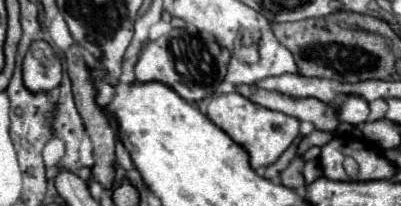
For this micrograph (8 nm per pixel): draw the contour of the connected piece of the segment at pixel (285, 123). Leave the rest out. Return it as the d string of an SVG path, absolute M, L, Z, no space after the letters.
M238 93L214 95L208 103L206 115L214 125L218 125L224 133L228 133L234 139L234 143L238 143L250 155L252 169L258 169L262 165L264 167L272 165L290 147L290 143L298 137L298 125L300 125L298 119L288 117L278 111L264 109Z

